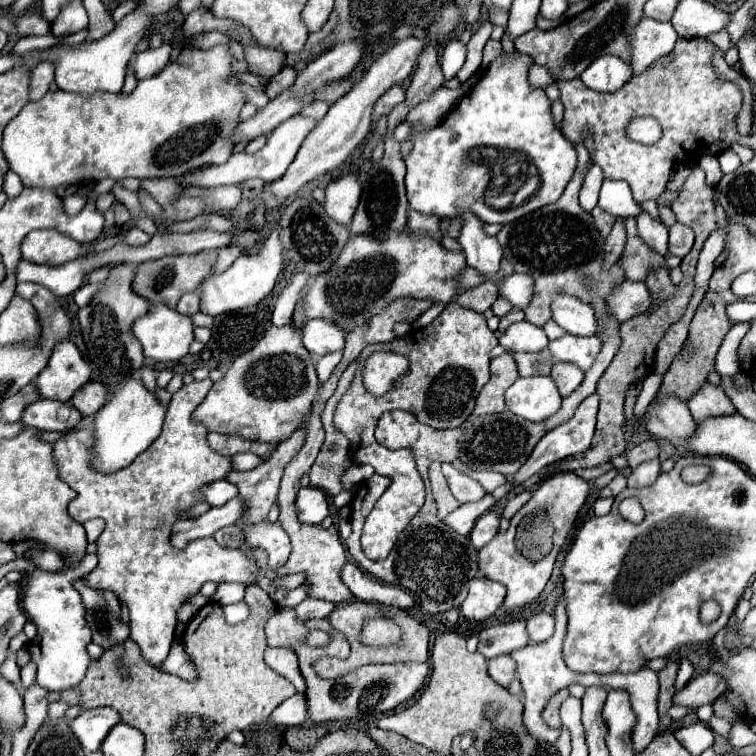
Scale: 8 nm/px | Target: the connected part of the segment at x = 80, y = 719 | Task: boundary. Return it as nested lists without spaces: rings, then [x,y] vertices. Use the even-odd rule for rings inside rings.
[[[91,708],[83,710],[75,720],[71,720],[73,734],[81,740],[85,752],[97,752],[101,742],[107,738],[111,728],[121,722],[121,716],[113,708]]]

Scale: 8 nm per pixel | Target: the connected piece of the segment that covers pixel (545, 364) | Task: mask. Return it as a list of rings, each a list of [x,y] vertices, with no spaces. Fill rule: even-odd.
[[[541,350],[535,354],[513,354],[513,358],[521,376],[549,374],[553,366],[553,356],[549,350]]]

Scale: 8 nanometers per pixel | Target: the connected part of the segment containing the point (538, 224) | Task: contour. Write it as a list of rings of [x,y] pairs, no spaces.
[[[587,168],[577,172],[557,202],[505,224],[505,228],[497,234],[497,240],[503,248],[503,256],[515,266],[515,272],[525,272],[535,278],[537,288],[533,294],[533,304],[525,308],[525,320],[539,328],[543,328],[545,322],[551,320],[551,302],[557,294],[569,294],[579,298],[581,302],[591,304],[593,296],[581,282],[583,276],[591,276],[595,280],[597,292],[603,300],[609,294],[609,288],[613,288],[613,284],[621,284],[621,280],[625,280],[619,264],[615,264],[609,272],[603,270],[601,248],[605,246],[605,240],[601,240],[601,234],[593,224],[593,216],[585,212],[577,200],[585,174]]]

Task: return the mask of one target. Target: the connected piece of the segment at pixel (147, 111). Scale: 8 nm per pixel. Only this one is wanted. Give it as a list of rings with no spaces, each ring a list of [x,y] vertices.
[[[227,46],[211,50],[185,48],[177,66],[169,62],[157,76],[141,80],[129,96],[113,94],[109,98],[109,92],[95,92],[85,98],[65,90],[47,92],[39,102],[27,102],[17,118],[5,126],[1,148],[9,168],[21,176],[27,188],[57,188],[77,182],[99,182],[103,178],[123,180],[127,176],[141,180],[179,178],[205,164],[223,164],[231,156],[229,134],[239,124],[239,112],[245,104],[239,90],[241,82],[227,80],[231,62],[233,56]]]

